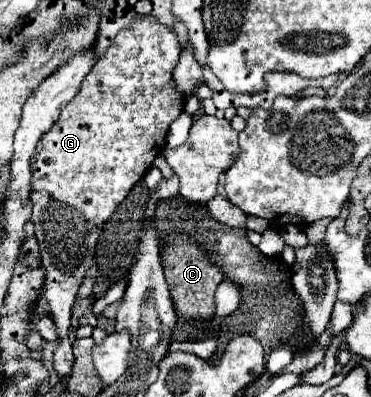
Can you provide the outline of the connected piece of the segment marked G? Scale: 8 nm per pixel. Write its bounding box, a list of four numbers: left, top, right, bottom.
[32,17,186,381]

